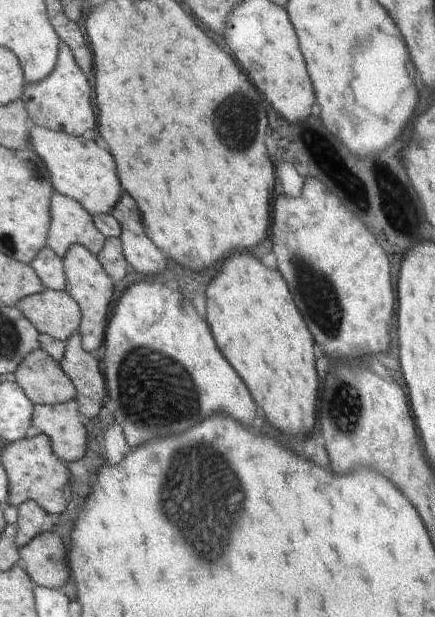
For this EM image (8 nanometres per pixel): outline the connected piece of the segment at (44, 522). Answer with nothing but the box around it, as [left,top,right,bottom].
[17,500,58,549]

